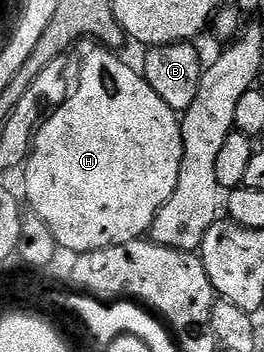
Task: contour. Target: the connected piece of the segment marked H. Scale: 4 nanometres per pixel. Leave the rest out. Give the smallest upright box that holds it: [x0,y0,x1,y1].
[23,43,183,255]

